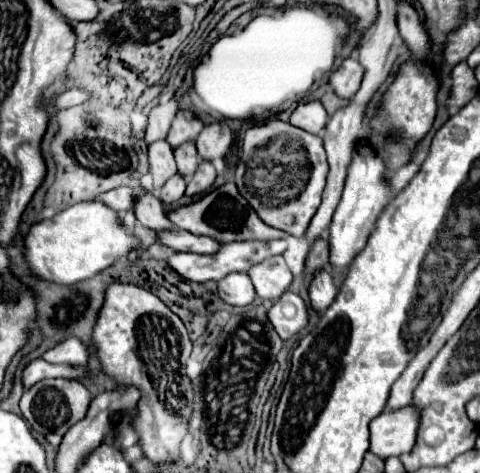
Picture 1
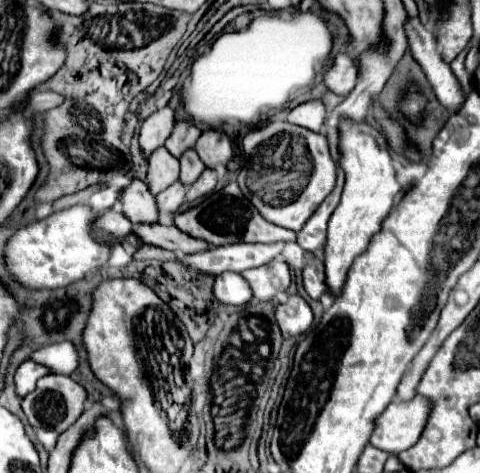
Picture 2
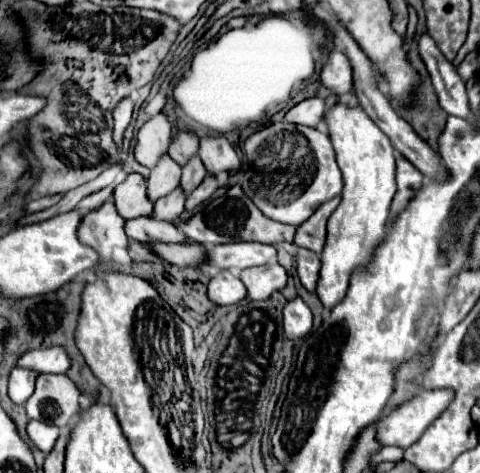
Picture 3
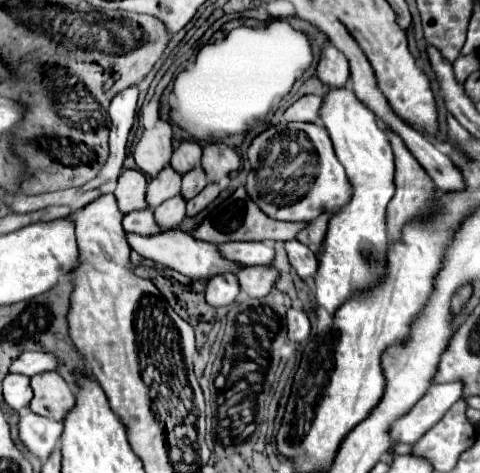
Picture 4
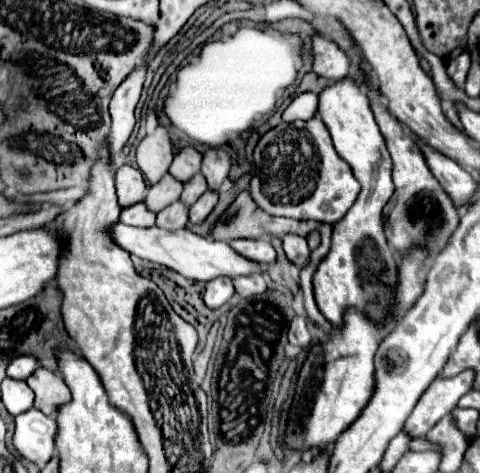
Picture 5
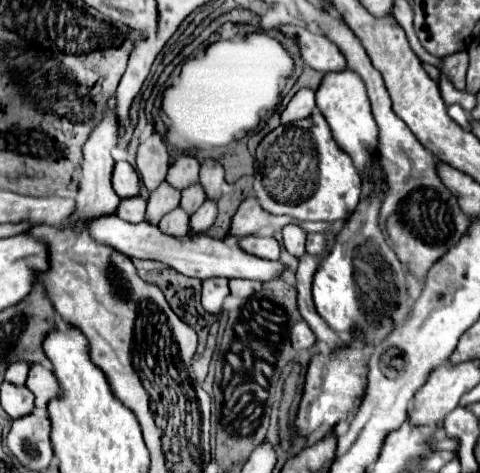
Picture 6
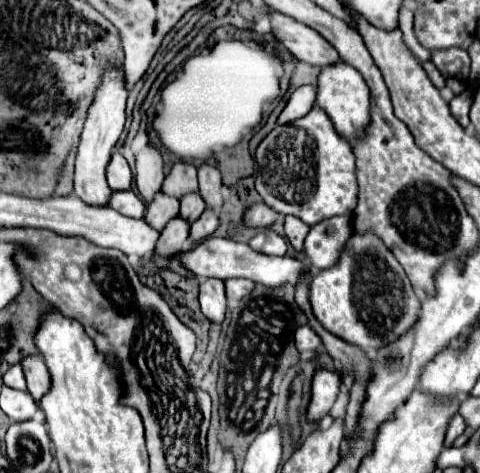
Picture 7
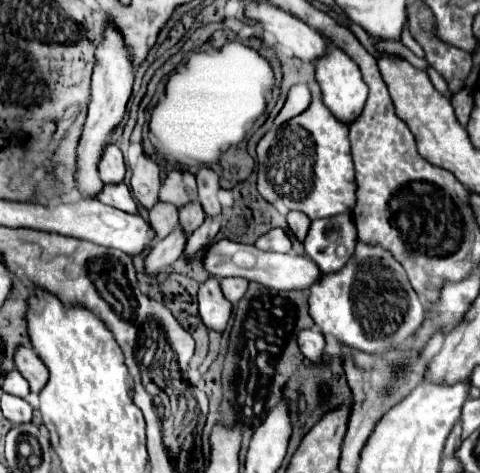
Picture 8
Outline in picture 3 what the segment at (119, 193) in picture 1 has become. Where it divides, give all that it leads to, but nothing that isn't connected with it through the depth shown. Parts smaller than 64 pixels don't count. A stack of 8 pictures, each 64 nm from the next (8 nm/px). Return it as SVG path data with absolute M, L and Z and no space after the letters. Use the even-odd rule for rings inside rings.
M108 186L108 188L104 188L104 190L96 192L96 194L90 194L90 196L86 196L84 200L80 200L80 204L76 206L76 210L84 212L84 214L90 212L90 210L96 210L96 208L100 208L104 202L110 200L112 192L114 192L114 186Z

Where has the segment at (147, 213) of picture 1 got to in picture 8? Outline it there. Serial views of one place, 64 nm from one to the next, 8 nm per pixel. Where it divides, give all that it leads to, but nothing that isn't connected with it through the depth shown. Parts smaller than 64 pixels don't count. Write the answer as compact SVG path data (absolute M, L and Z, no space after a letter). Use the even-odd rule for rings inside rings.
M108 144L100 160L100 178L106 184L122 184L124 176L126 176L126 166L122 160L122 152L118 146Z

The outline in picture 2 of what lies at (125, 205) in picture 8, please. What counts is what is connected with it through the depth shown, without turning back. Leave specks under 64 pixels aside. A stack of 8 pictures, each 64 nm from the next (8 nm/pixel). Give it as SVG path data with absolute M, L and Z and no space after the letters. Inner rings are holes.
M136 224L132 232L142 238L146 244L154 244L172 252L202 252L208 250L210 244L206 240L196 240L188 236L186 232L180 232L176 226L166 226L166 224Z

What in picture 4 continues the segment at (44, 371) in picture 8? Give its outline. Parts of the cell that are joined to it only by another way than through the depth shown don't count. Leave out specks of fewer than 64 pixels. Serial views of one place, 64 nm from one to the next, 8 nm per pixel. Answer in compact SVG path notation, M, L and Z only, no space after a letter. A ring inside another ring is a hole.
M44 372L32 376L32 390L34 390L34 398L28 408L56 422L62 422L62 418L76 404L74 402L76 396L70 390L68 382L56 372Z

